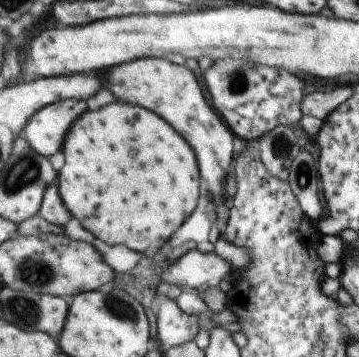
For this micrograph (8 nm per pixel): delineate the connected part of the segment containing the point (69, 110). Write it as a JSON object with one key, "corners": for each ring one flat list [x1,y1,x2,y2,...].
{"corners":[[61,99,41,107,24,124,21,135,29,143,30,150,38,155,49,157,61,150,67,128,73,120,85,112,85,102]]}

